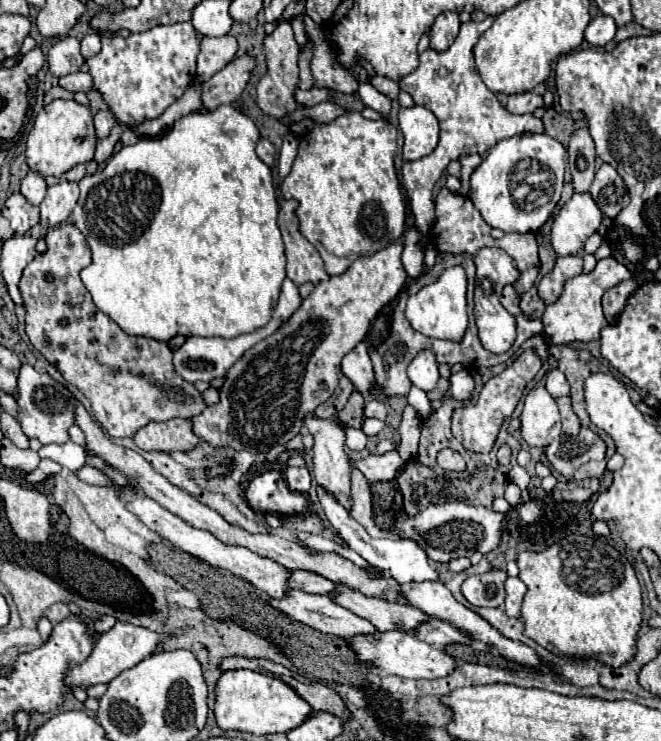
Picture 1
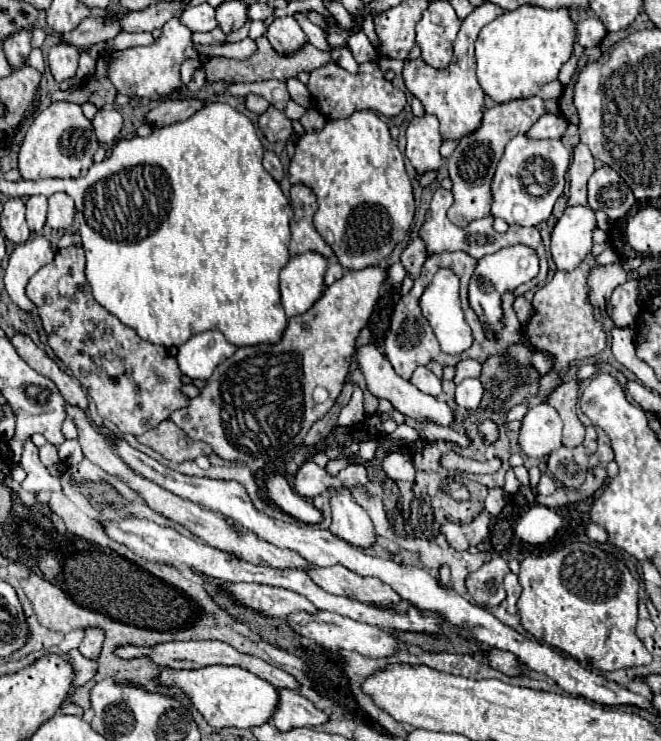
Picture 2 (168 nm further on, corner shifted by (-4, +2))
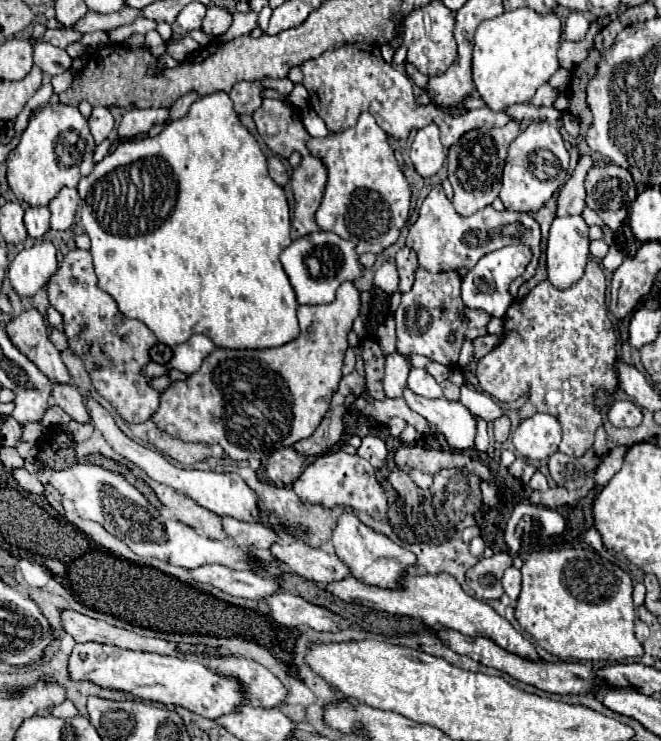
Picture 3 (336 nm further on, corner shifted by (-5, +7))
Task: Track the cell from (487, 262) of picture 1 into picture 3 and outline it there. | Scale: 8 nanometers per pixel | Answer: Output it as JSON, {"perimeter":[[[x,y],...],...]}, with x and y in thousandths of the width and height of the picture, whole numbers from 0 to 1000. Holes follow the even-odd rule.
{"perimeter":[[[793,329],[766,332],[766,335],[756,335],[750,340],[729,345],[723,351],[723,356],[714,364],[708,364],[708,370],[699,378],[699,408],[702,408],[702,413],[717,416],[717,418],[729,418],[747,429],[762,429],[769,413],[778,408],[778,402],[769,394],[769,386],[778,375],[790,372],[802,348],[805,348],[805,340]]]}

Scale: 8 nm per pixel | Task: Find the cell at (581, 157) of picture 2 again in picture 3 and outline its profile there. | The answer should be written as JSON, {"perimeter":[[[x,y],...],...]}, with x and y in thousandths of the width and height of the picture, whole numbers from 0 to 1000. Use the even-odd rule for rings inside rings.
{"perimeter":[[[880,211],[868,235],[859,240],[859,246],[847,254],[847,265],[844,265],[844,283],[841,291],[868,291],[877,289],[887,278],[887,259],[884,259],[884,240],[887,232],[896,227],[896,213],[893,211]]]}

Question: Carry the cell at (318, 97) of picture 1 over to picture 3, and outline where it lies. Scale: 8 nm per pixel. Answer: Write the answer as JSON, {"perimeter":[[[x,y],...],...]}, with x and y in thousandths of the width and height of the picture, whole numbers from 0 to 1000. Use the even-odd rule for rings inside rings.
{"perimeter":[[[402,105],[402,108],[393,108],[393,116],[396,116],[396,119],[415,119],[415,121],[424,124],[427,130],[436,130],[436,127],[442,124],[442,119],[445,119],[445,113],[442,113],[436,105],[430,105],[430,108]]]}

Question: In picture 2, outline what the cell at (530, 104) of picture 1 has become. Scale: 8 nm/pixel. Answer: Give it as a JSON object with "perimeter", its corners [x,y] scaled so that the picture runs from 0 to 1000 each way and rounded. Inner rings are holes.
{"perimeter":[[[812,128],[809,131],[797,131],[797,134],[767,136],[767,139],[743,144],[743,147],[734,147],[728,171],[716,182],[700,185],[694,190],[691,201],[679,212],[679,239],[685,242],[685,255],[682,258],[688,263],[688,274],[679,282],[676,293],[688,304],[703,306],[710,298],[740,290],[740,274],[743,274],[740,247],[746,242],[749,223],[758,215],[764,196],[779,182],[794,179],[821,152],[825,152],[825,142],[821,142],[821,134],[812,131]]]}

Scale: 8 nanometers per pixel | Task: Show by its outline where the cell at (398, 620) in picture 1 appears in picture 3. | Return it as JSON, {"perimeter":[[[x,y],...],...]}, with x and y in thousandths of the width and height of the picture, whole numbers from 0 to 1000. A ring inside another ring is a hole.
{"perimeter":[[[454,729],[415,731],[408,737],[408,748],[418,756],[430,758],[439,772],[484,788],[496,788],[530,777],[530,769],[508,750],[501,730],[492,731],[484,740],[469,740]]]}

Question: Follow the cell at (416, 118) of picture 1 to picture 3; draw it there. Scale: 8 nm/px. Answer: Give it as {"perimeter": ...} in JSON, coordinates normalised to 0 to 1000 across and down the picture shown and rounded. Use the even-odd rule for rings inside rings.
{"perimeter":[[[660,167],[641,170],[638,175],[629,178],[626,192],[620,197],[620,216],[638,240],[648,240],[669,227],[675,216],[675,205],[672,197],[666,194]]]}

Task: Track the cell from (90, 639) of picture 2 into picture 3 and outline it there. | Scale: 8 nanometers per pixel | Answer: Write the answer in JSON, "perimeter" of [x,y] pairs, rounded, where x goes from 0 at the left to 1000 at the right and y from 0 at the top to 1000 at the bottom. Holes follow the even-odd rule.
{"perimeter":[[[115,869],[103,888],[103,910],[109,918],[133,918],[145,926],[179,931],[200,937],[203,942],[221,947],[239,947],[251,953],[275,953],[309,969],[330,969],[336,964],[351,961],[357,953],[369,950],[366,926],[357,915],[330,912],[315,904],[297,888],[269,888],[269,885],[245,885],[227,880],[203,880],[191,874],[160,872],[160,869]]]}

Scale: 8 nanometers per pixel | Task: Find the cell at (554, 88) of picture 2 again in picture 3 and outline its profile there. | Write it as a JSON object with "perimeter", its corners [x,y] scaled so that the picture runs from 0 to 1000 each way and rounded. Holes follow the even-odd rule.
{"perimeter":[[[844,92],[844,94],[838,97],[838,103],[832,105],[832,113],[835,113],[838,119],[844,119],[850,127],[856,127],[859,119],[862,119],[862,105],[865,105],[865,100],[862,100],[859,94]]]}

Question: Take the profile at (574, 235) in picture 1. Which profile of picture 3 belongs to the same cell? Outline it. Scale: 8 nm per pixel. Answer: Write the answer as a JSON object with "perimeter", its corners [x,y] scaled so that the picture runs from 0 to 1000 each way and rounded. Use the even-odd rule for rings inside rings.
{"perimeter":[[[853,291],[841,294],[832,305],[832,318],[829,318],[829,332],[826,332],[826,364],[829,364],[829,381],[844,389],[856,391],[868,386],[880,372],[884,362],[890,354],[890,302],[880,297],[880,291]]]}

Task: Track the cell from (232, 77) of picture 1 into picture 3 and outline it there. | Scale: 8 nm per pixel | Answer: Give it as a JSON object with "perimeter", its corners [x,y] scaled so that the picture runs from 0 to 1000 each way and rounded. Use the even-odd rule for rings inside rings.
{"perimeter":[[[200,146],[188,154],[182,170],[179,170],[179,186],[197,189],[212,181],[221,181],[233,167],[254,165],[254,148],[251,146]]]}

